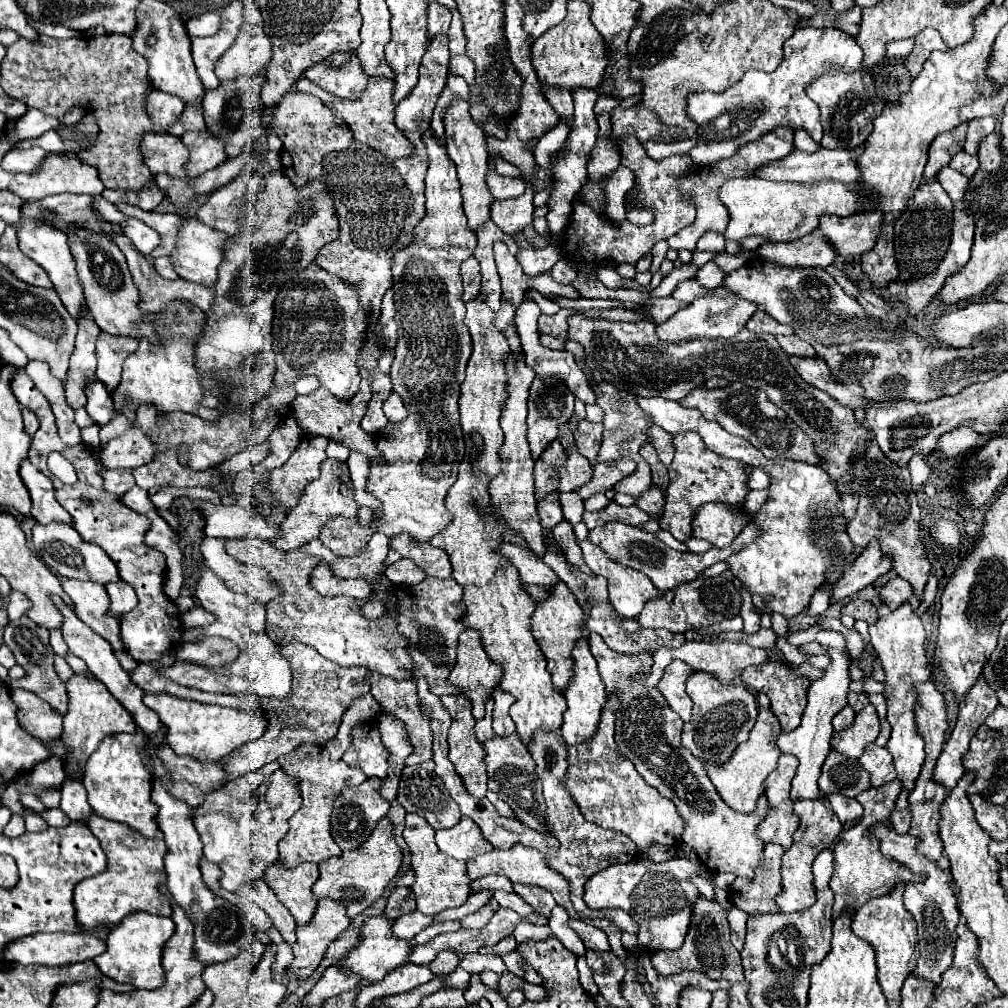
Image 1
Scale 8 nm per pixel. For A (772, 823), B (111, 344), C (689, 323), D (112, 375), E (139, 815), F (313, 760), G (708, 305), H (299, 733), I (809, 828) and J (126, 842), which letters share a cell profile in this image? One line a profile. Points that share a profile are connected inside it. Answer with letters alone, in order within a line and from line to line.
A
B D
C G
E
F
H
I
J

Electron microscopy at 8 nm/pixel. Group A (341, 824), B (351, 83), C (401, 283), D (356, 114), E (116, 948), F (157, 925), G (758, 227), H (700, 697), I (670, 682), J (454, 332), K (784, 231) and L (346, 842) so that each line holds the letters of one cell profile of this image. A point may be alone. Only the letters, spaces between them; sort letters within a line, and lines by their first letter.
A L
B
C J
D
E F
G K
H
I

